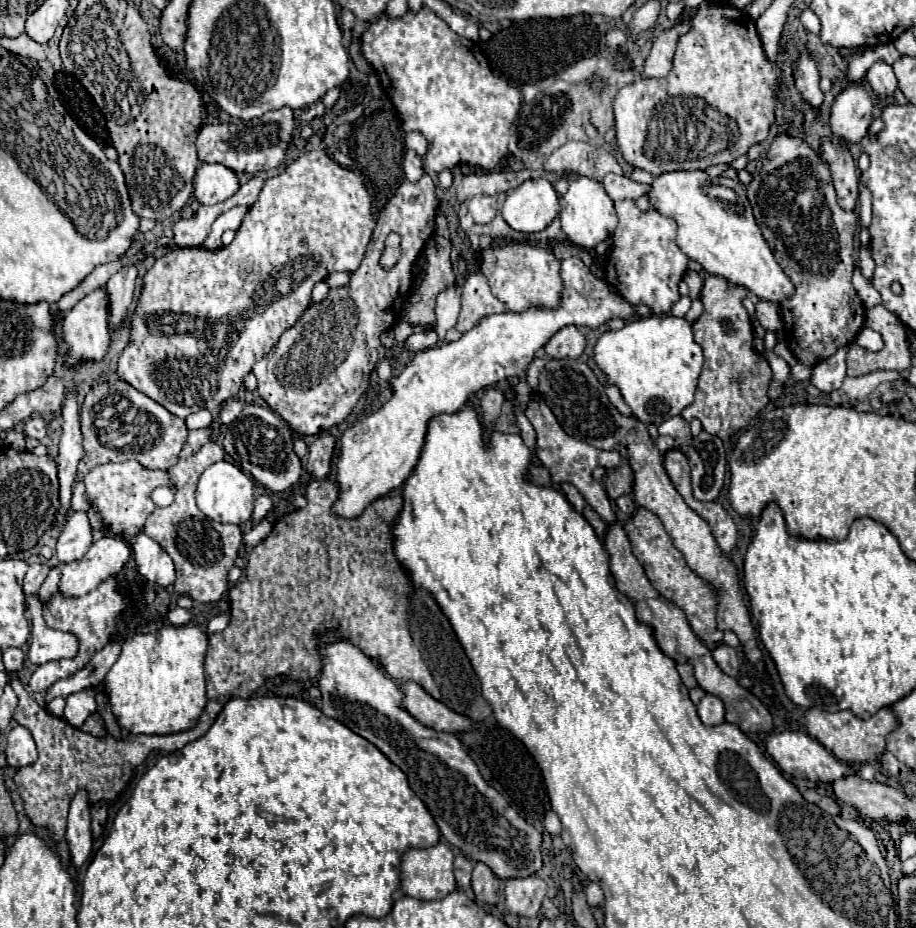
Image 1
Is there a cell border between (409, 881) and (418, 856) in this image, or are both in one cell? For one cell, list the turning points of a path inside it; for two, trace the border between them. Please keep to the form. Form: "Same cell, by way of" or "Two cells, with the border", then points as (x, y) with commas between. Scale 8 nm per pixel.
Same cell, by way of (410, 869)

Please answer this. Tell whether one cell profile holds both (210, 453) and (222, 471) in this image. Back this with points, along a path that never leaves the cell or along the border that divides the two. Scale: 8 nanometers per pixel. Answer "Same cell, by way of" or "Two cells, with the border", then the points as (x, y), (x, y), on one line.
Two cells, with the border (227, 458), (210, 465), (200, 475), (195, 492), (195, 500), (200, 511), (206, 517), (212, 519), (212, 521), (242, 526)

